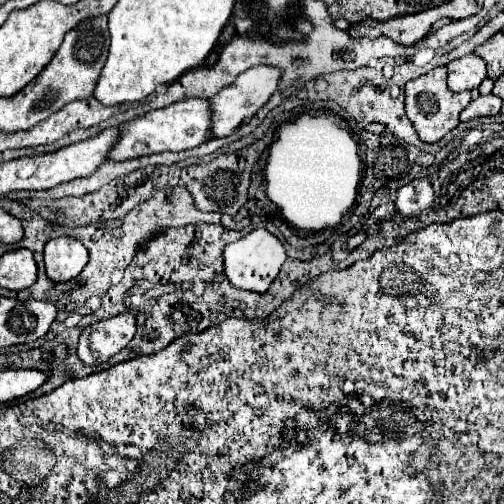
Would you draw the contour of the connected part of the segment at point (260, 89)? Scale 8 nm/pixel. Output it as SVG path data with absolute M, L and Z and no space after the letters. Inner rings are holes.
M256 65L248 71L244 71L242 75L238 75L232 85L228 85L228 87L220 89L220 93L212 95L208 99L210 101L210 135L212 137L226 137L226 135L232 135L240 125L248 123L256 115L256 111L276 91L278 77L280 77L278 69L272 69L268 65Z

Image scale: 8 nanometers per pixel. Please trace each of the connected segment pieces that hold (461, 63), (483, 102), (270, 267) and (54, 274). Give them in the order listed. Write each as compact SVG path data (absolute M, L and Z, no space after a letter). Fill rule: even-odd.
M470 53L448 65L448 89L450 91L472 91L486 79L486 63L478 55Z
M492 93L480 95L460 113L460 121L470 121L470 119L476 119L476 117L482 117L482 115L496 115L496 113L500 113L500 107L502 107L500 97L496 97Z
M254 229L246 237L230 243L224 249L224 271L226 271L228 281L234 287L264 293L270 287L270 283L276 279L276 275L278 275L282 263L286 261L286 257L288 255L284 251L284 245L278 241L278 237L274 237L266 229Z
M74 237L50 239L48 245L44 247L46 275L54 283L64 283L78 277L86 263L88 263L88 251Z

